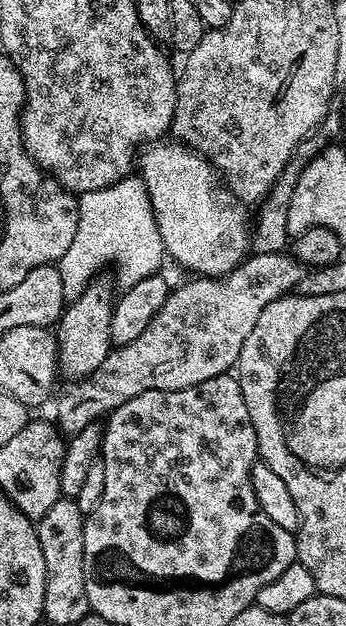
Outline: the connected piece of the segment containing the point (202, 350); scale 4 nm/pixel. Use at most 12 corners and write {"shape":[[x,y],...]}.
{"shape":[[249,255],[175,287],[56,406],[71,436],[142,392],[227,373],[307,269]]}

